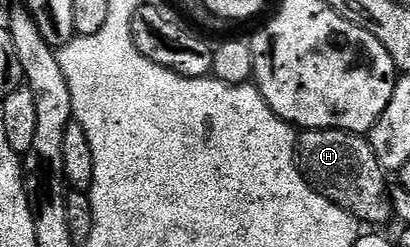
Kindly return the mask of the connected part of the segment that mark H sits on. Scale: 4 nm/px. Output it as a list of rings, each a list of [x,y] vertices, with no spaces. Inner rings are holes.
[[[312,128],[298,138],[298,162],[310,185],[324,198],[338,204],[355,220],[366,224],[386,224],[394,216],[391,189],[386,189],[388,174],[376,158],[369,139],[339,128]]]

